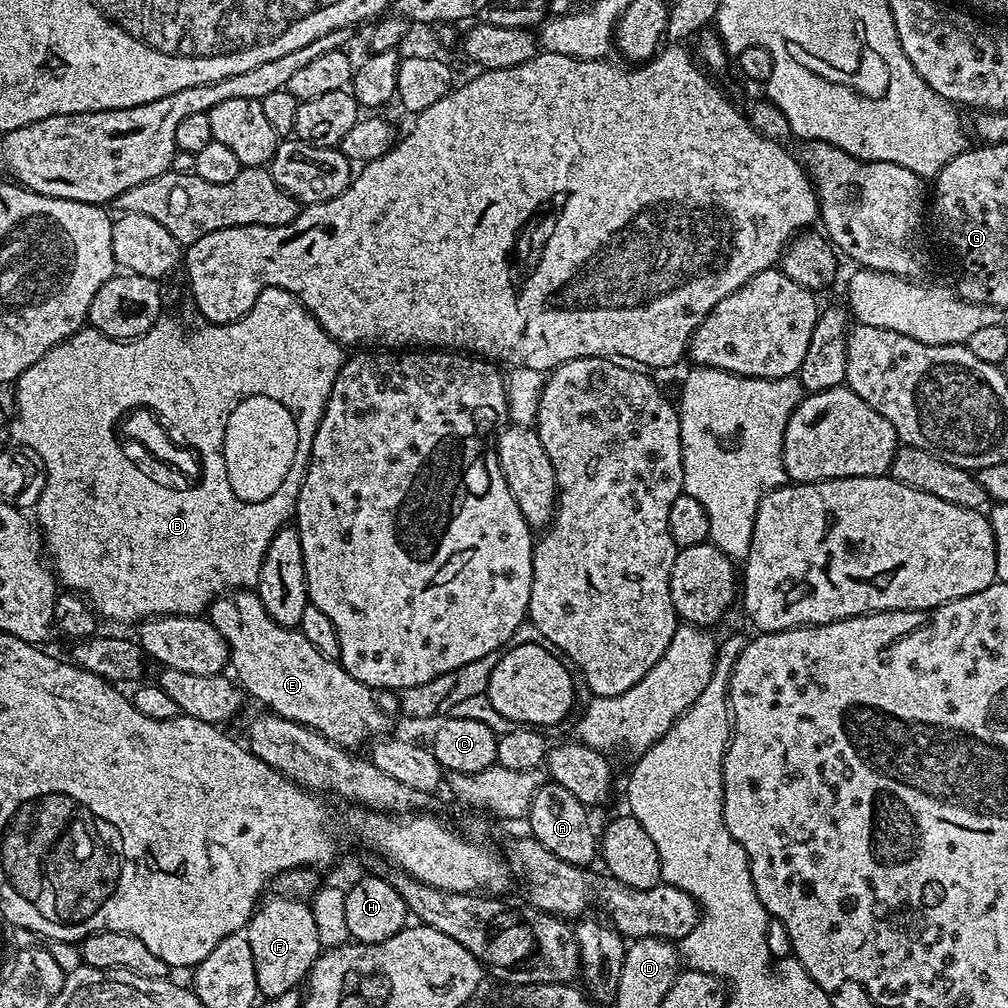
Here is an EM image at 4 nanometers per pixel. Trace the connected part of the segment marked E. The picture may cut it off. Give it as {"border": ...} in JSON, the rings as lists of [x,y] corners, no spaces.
{"border":[[[229,590],[216,597],[206,612],[207,619],[222,634],[228,643],[228,658],[231,671],[238,681],[239,687],[249,697],[264,703],[265,709],[271,710],[275,715],[298,722],[307,728],[313,728],[340,748],[356,750],[363,740],[371,741],[379,737],[388,728],[388,720],[384,712],[372,701],[373,689],[367,688],[358,678],[354,678],[336,660],[327,660],[306,638],[295,628],[284,628],[276,624],[270,614],[262,606],[259,596],[252,590]]]}

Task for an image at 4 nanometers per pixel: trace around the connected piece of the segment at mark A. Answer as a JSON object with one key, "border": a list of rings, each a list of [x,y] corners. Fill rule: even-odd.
{"border":[[[545,782],[540,785],[530,802],[530,810],[526,817],[527,831],[550,854],[562,858],[562,862],[570,862],[576,868],[587,869],[588,863],[598,856],[598,832],[592,829],[588,821],[589,809],[582,802],[574,798],[570,791],[559,784]]]}

